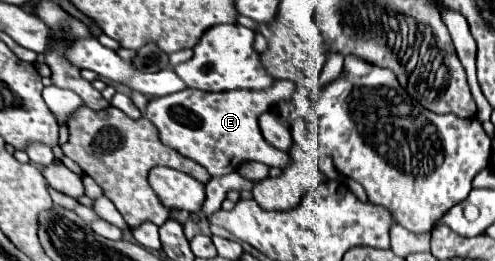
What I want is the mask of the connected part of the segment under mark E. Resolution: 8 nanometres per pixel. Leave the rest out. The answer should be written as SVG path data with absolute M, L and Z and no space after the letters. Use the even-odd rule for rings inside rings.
M277 80L273 88L265 88L259 92L253 90L237 90L237 92L223 92L223 94L207 94L197 90L181 90L169 96L153 98L147 104L147 120L157 128L159 140L179 152L181 156L201 164L207 168L211 176L223 176L239 168L243 162L261 162L267 166L285 168L290 157L267 144L259 130L259 114L273 108L273 102L281 98L291 98L295 86L289 80Z

